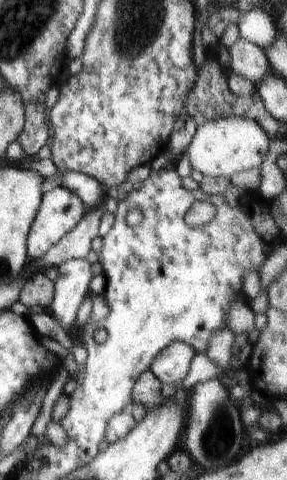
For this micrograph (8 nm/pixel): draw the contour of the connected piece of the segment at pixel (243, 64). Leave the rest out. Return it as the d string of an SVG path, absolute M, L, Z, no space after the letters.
M239 38L227 48L231 71L245 77L256 84L267 79L271 65L261 47L246 39Z

